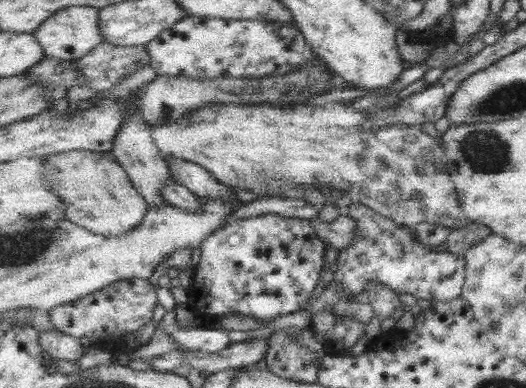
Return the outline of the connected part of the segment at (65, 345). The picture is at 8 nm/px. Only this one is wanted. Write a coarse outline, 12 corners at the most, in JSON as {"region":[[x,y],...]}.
{"region":[[56,330],[40,333],[41,347],[50,360],[76,362],[82,343]]}

